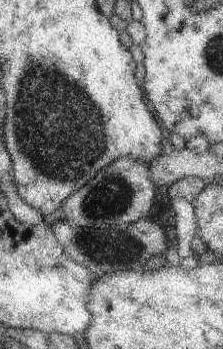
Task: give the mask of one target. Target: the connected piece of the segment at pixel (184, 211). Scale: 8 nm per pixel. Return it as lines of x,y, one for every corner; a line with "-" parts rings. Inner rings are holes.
179,199
170,202
173,214
175,214
175,236
177,237
177,250
179,260
192,254
189,242
195,236
197,228
193,207
188,200

